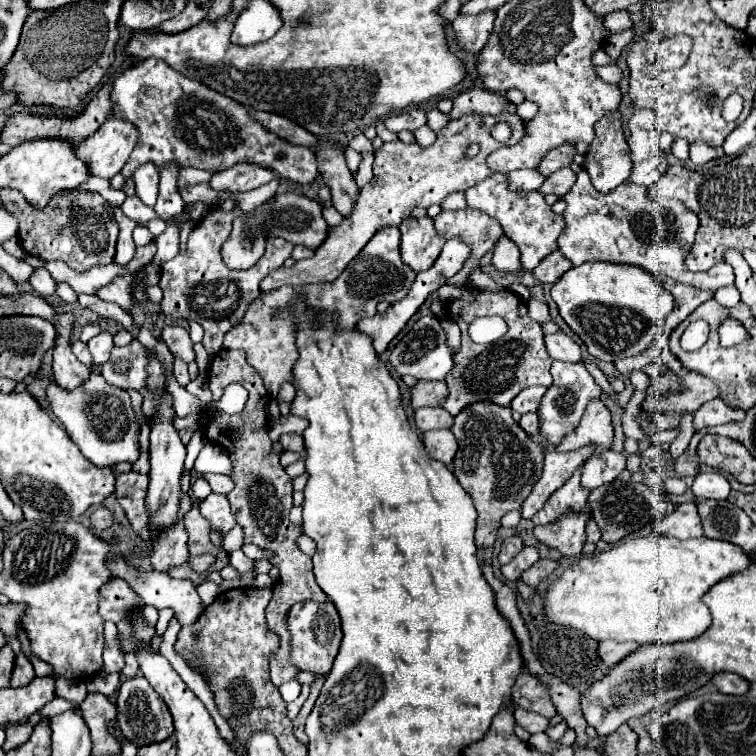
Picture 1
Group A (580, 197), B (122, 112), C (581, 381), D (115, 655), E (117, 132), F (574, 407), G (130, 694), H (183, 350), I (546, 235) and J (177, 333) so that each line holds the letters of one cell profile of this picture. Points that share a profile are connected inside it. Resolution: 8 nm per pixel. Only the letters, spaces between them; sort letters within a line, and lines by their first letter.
A
B
C F
D
E
G
H J
I

